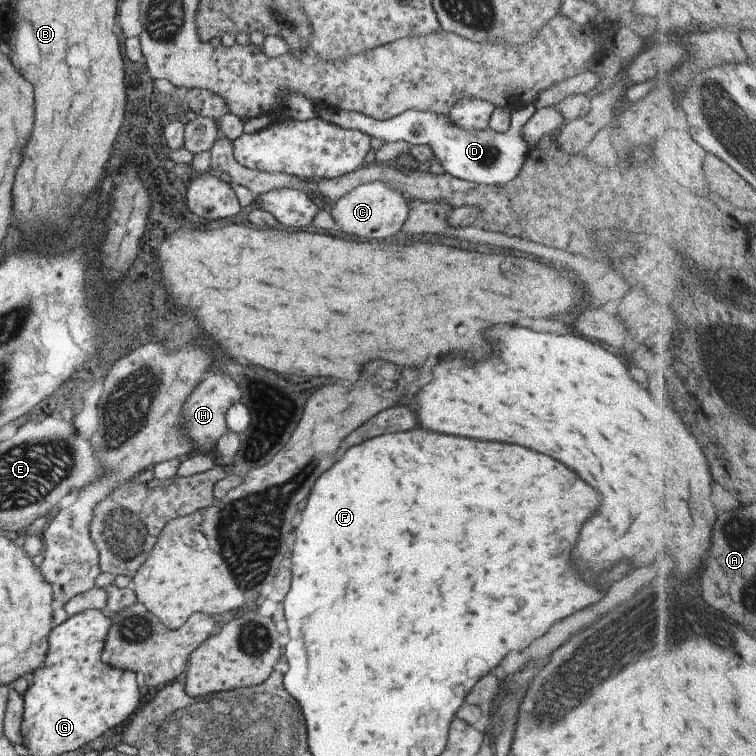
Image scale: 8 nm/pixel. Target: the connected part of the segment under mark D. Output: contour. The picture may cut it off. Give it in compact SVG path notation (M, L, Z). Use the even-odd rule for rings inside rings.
M533 103L525 104L522 108L511 110L509 129L503 134L485 129L465 129L449 120L449 116L435 114L431 110L405 110L403 114L385 121L377 121L355 112L341 110L318 110L318 118L335 124L340 128L358 129L360 132L376 139L387 141L407 142L407 145L427 145L433 156L433 161L439 163L446 174L457 179L470 181L479 185L501 185L515 178L525 156L528 153L527 144L521 138L521 128L536 112Z

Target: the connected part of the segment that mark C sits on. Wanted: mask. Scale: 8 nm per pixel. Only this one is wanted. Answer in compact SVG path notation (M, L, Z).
M371 182L357 186L341 196L339 200L335 200L329 214L343 234L383 240L393 236L405 224L405 218L409 212L409 200L411 200L410 197L405 197L405 194L397 188L387 186L385 182L383 184Z

